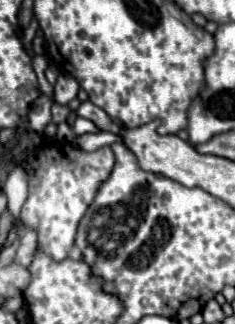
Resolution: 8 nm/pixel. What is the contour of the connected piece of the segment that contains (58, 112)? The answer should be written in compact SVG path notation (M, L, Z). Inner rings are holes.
M72 101L72 103L68 103L68 105L58 105L58 103L54 103L54 105L52 105L52 119L54 119L54 123L66 121L68 115L70 115L74 109L76 109L76 101Z

